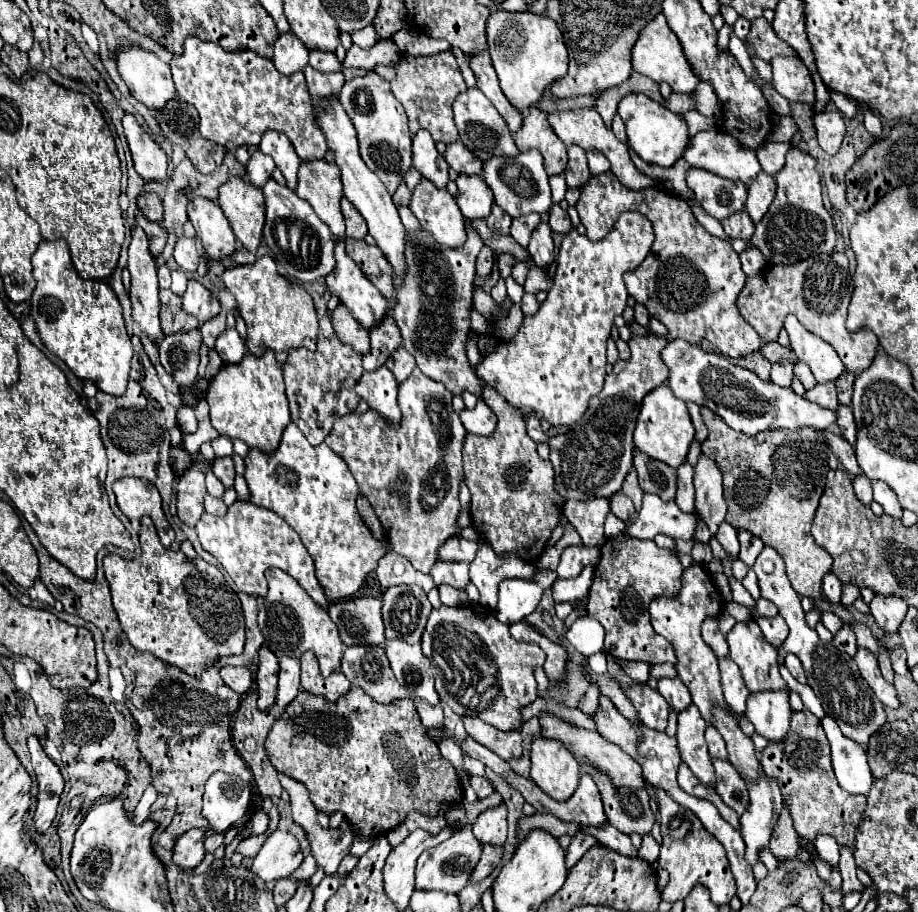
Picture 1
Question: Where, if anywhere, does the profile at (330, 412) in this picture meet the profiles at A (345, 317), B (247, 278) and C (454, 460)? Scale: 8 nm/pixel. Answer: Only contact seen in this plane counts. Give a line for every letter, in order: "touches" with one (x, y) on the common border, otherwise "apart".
A: touches (348, 345)
B: touches (302, 347)
C: touches (333, 424)

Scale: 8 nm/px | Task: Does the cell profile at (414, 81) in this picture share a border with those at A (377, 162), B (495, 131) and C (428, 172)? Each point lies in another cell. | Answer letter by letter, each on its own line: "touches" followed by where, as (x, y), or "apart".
A: touches (402, 106)
B: touches (453, 114)
C: touches (427, 131)

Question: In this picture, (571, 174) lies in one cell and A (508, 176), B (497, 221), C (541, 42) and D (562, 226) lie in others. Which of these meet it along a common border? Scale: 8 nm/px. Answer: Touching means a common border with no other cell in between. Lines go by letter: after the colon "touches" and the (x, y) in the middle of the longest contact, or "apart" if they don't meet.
A: apart
B: apart
C: apart
D: apart

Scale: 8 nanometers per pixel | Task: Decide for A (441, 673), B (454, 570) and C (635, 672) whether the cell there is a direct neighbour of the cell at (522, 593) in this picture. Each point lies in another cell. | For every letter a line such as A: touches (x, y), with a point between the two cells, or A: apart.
A: touches (499, 619)
B: apart
C: apart

